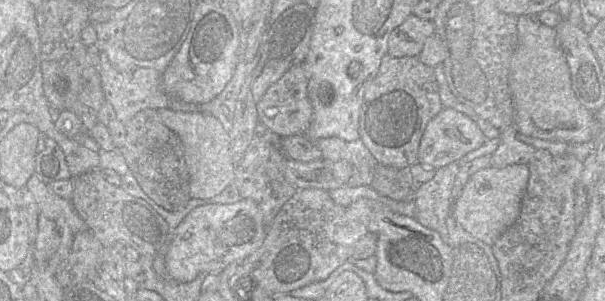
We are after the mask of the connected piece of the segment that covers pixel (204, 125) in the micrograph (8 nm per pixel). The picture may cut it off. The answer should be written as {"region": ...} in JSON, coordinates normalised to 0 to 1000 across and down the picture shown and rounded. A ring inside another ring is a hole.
{"region":[[[284,362],[260,365],[268,405],[298,458],[314,598],[314,654],[345,661],[365,641],[387,598],[388,545],[382,518],[379,442],[367,409],[337,372],[306,372]]]}

